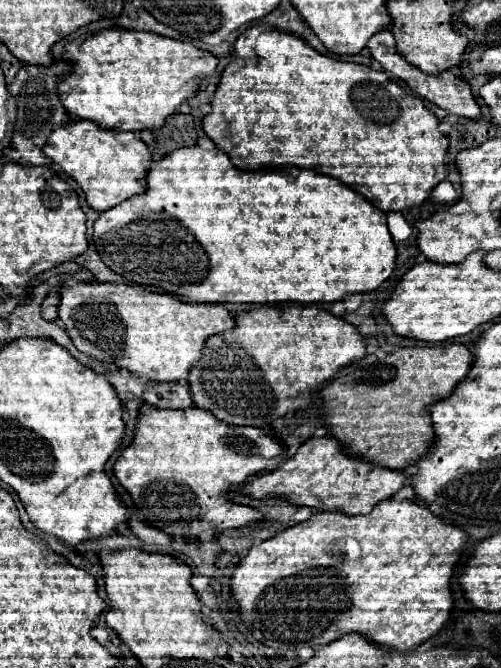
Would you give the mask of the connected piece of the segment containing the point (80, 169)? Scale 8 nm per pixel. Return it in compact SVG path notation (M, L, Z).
M74 120L64 126L54 126L42 150L52 162L60 164L62 170L78 182L86 194L86 202L96 212L106 212L146 190L144 178L152 156L136 132L116 132L96 126L88 120Z

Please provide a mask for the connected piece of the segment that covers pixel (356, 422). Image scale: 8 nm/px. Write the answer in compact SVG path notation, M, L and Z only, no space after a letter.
M444 342L434 346L416 346L416 348L398 348L388 354L386 360L368 366L352 364L348 372L338 374L330 384L326 384L318 396L324 408L324 424L330 428L328 434L334 436L348 456L362 458L376 466L404 470L410 462L416 462L424 456L424 450L430 450L434 442L434 430L426 406L438 400L444 400L452 394L456 384L466 378L472 366L472 352L464 344Z

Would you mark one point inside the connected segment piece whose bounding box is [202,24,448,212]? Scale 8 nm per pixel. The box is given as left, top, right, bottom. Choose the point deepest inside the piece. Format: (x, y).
(279, 102)

